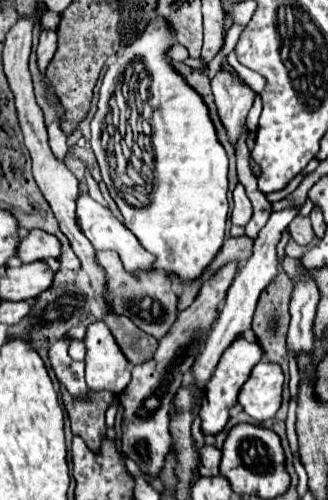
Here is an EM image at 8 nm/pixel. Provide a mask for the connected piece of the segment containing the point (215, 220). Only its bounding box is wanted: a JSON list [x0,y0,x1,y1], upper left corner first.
[92,16,228,282]

